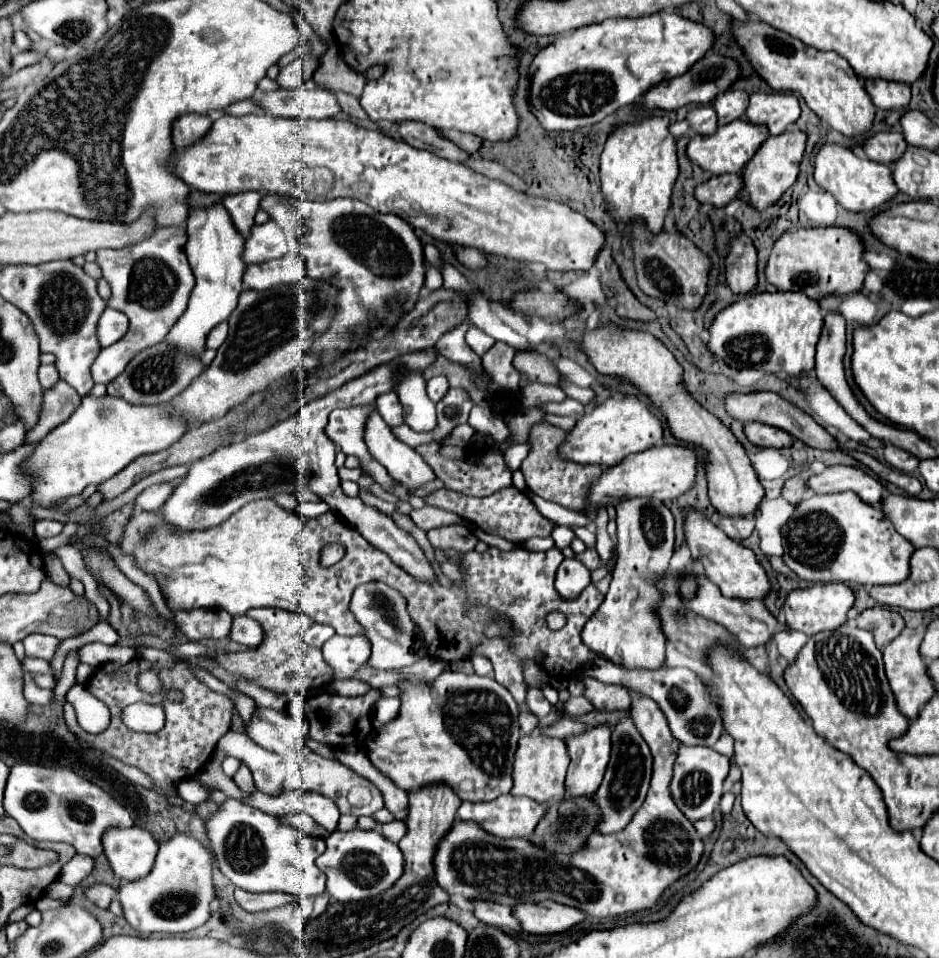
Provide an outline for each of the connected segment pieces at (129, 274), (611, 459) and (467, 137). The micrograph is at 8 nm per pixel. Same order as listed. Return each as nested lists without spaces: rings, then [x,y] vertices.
[[[157,227],[147,239],[123,249],[99,249],[95,263],[111,287],[109,307],[129,317],[129,331],[117,343],[103,347],[91,365],[95,383],[109,383],[125,371],[127,363],[143,349],[161,343],[169,329],[183,315],[195,277],[185,255],[187,233],[183,227]]]
[[[637,395],[611,397],[577,421],[575,429],[567,435],[567,443],[561,447],[561,457],[567,457],[575,463],[615,465],[621,463],[627,455],[655,447],[663,441],[663,437],[663,421],[651,413],[647,401]]]
[[[437,131],[441,137],[447,137],[451,139],[455,145],[463,147],[469,155],[475,155],[479,153],[479,149],[483,147],[483,139],[477,137],[477,135],[471,135],[471,133],[459,133],[459,131]]]

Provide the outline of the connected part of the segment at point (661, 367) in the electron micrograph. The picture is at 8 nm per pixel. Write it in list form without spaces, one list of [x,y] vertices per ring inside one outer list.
[[[605,325],[593,331],[587,329],[581,347],[589,355],[589,361],[595,365],[599,373],[621,375],[627,381],[635,383],[645,393],[649,393],[661,405],[663,413],[667,415],[669,429],[677,439],[707,451],[705,467],[707,467],[707,481],[709,481],[709,499],[719,513],[743,515],[743,517],[753,515],[753,511],[761,505],[765,491],[751,467],[745,449],[715,415],[705,411],[689,397],[689,393],[681,385],[683,369],[675,361],[673,353],[661,341],[645,333],[621,331],[615,325]]]

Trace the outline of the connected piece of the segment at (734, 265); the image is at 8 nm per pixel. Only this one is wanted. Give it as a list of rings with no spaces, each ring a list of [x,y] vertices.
[[[745,233],[737,235],[727,255],[727,283],[737,295],[757,289],[757,251]]]

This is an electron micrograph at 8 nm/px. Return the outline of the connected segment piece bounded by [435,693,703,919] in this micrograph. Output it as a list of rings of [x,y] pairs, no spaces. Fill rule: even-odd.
[[[631,693],[631,719],[643,739],[647,741],[651,755],[653,755],[653,777],[649,785],[649,793],[645,797],[645,803],[641,809],[633,815],[631,823],[611,835],[595,833],[591,835],[587,847],[583,851],[577,851],[575,855],[547,855],[545,851],[539,851],[537,847],[531,847],[525,839],[491,839],[491,835],[485,835],[485,831],[479,831],[475,823],[459,823],[455,821],[453,829],[441,839],[435,855],[435,877],[437,883],[453,893],[461,893],[465,899],[487,899],[501,905],[515,905],[515,903],[533,903],[533,901],[557,901],[569,907],[577,907],[583,913],[591,917],[613,917],[623,913],[635,913],[641,909],[649,909],[657,903],[663,889],[667,889],[671,883],[675,883],[681,875],[689,873],[701,859],[703,843],[693,827],[693,823],[679,811],[671,797],[671,779],[673,779],[673,763],[677,759],[679,741],[671,735],[669,725],[665,721],[665,715],[659,711],[657,703]]]

